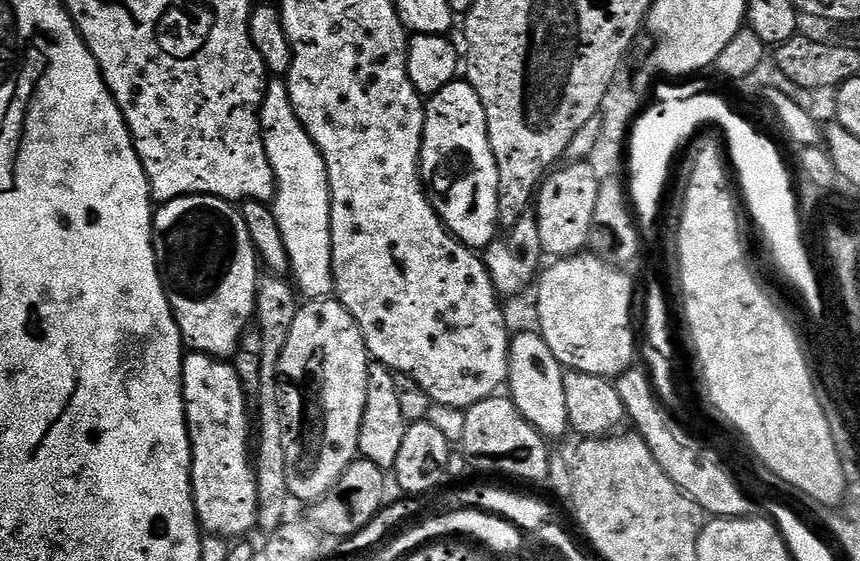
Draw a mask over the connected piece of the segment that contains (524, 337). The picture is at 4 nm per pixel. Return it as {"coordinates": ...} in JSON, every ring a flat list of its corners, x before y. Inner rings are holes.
{"coordinates":[[539,331,520,332,511,337,508,346,507,391,518,406,518,410,540,431,545,438,569,435,568,415,566,414,566,390,564,389,565,369,554,358,550,346,546,346]]}

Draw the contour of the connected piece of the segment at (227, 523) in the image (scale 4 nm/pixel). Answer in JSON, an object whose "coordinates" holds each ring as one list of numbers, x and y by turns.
{"coordinates":[[192,352,191,354,185,355,184,357,184,416,188,420,188,440,192,443,192,496,196,500,196,518,200,521,200,527,205,533,211,534,213,536,223,536,225,538,244,538,251,528,255,529,257,527,256,515,258,514,258,490,256,489,256,473,254,471,253,461,250,459,250,448,248,452,248,404,250,404,249,397,244,395,242,390,242,382,238,378,235,367,227,359,217,358,215,356,204,356,200,352]]}

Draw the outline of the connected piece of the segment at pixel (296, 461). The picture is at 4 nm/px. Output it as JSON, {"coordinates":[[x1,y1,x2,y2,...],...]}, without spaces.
{"coordinates":[[339,299,310,300,296,310,294,326,286,346,282,346,281,365,304,368,316,352,320,355,321,384,304,388,309,397,304,408,311,419,308,432,285,445,286,482,289,495,305,504,315,503,329,490,337,487,340,476,357,459,358,430,362,430,362,414,366,414,366,382,370,357,358,322]]}

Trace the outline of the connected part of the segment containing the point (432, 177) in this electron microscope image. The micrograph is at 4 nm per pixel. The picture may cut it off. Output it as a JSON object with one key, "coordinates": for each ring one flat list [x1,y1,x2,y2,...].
{"coordinates":[[463,79,453,80,427,101,420,178,440,221,467,248,484,250,497,238,498,166,490,150,486,110,482,110,478,94]]}

